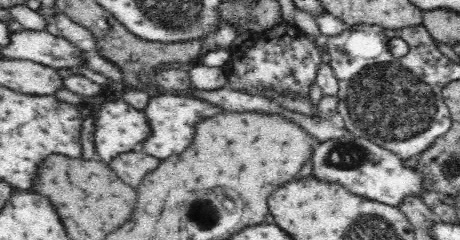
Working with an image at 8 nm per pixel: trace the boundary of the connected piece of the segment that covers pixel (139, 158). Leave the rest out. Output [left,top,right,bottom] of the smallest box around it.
[110,151,158,187]

